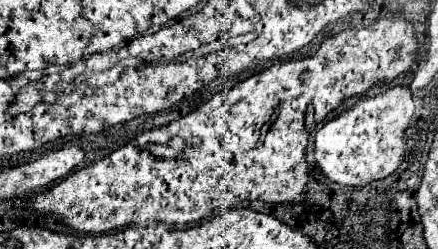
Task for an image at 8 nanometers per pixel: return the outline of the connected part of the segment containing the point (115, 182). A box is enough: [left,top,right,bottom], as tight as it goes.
[31,19,419,233]

